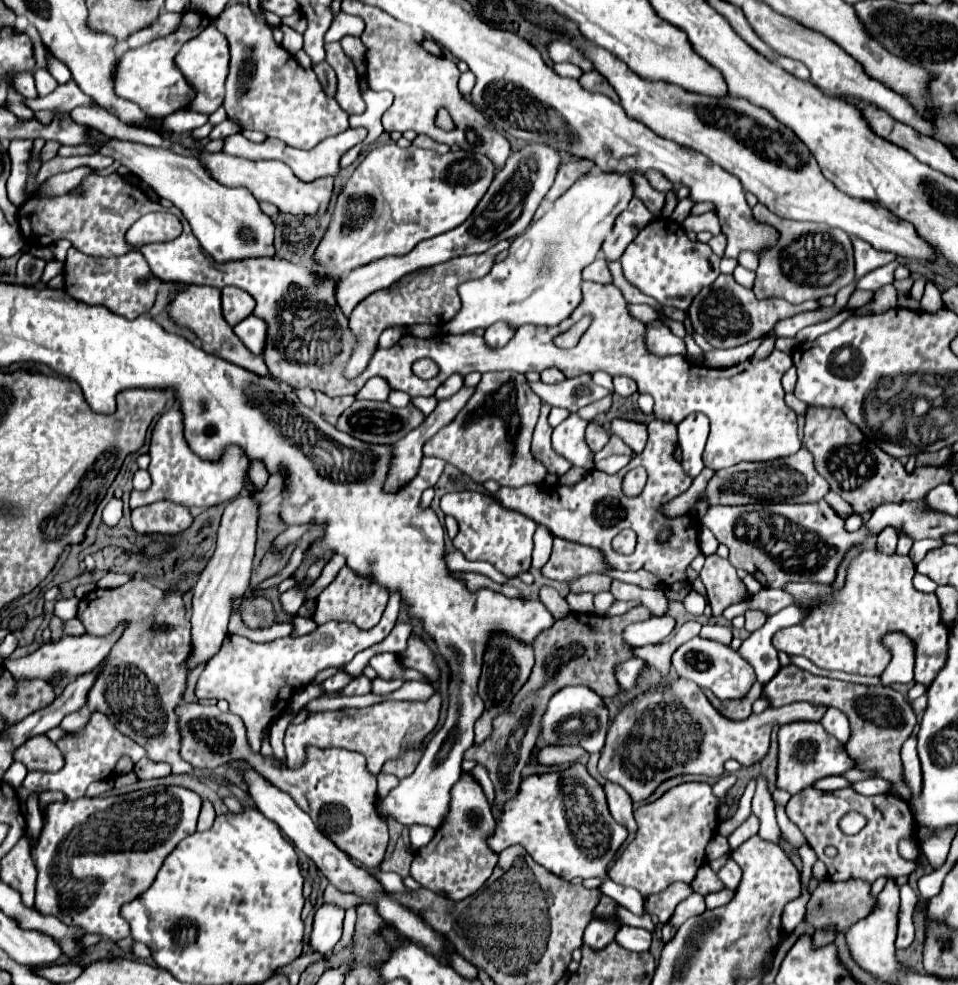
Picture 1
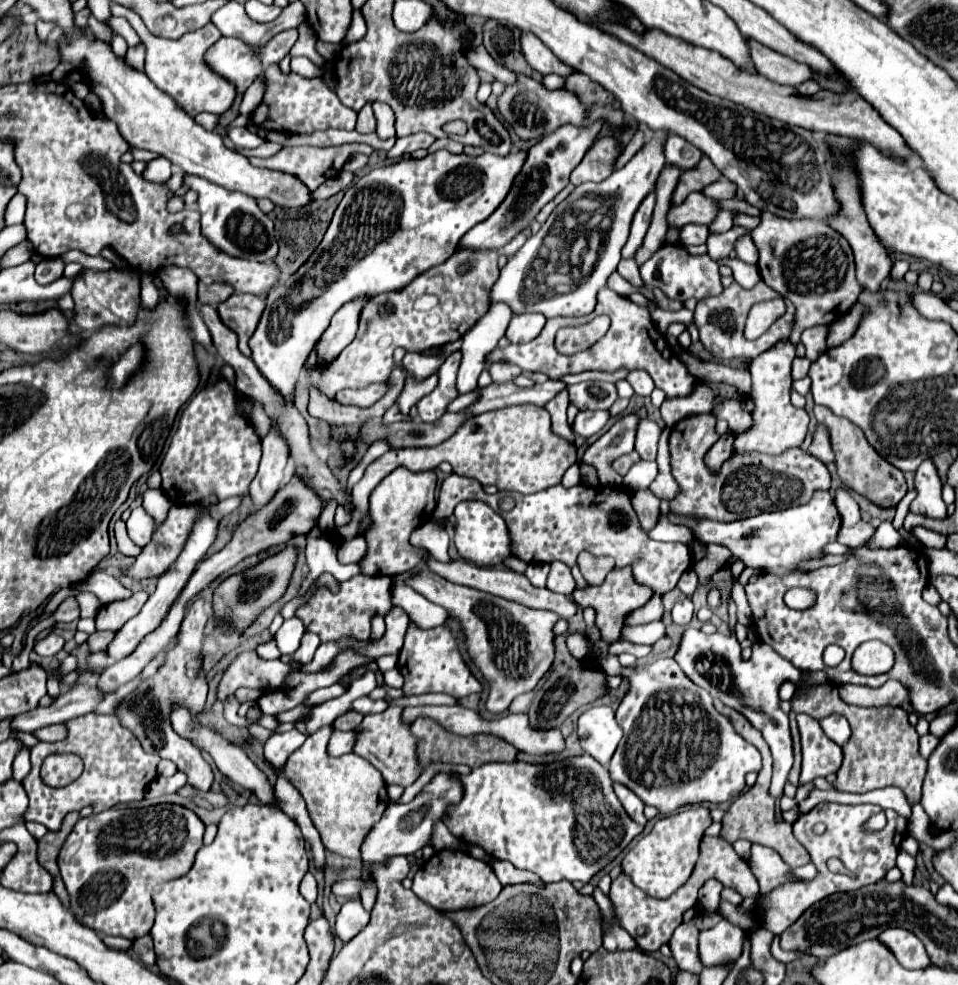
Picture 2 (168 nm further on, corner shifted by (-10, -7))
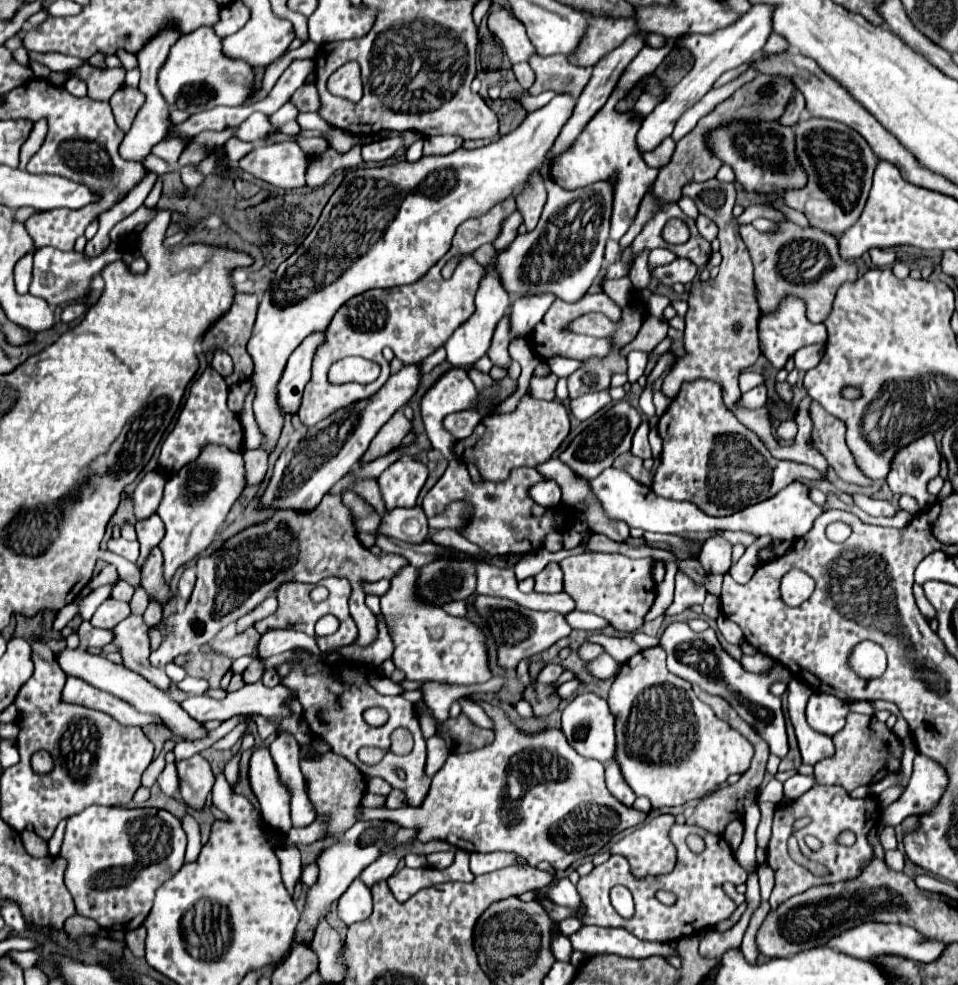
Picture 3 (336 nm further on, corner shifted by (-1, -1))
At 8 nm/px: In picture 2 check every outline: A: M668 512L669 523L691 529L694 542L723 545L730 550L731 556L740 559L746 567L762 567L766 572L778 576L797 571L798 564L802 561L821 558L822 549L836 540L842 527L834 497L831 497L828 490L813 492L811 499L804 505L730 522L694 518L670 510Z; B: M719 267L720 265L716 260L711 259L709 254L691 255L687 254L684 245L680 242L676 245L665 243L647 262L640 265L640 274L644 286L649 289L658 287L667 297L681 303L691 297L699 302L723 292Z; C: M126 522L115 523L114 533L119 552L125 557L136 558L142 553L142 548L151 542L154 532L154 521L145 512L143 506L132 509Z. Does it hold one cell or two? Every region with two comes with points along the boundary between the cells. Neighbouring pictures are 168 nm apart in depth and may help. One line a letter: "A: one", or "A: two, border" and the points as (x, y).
A: one
B: one
C: two, border (126, 522), (125, 529), (127, 535), (141, 548)

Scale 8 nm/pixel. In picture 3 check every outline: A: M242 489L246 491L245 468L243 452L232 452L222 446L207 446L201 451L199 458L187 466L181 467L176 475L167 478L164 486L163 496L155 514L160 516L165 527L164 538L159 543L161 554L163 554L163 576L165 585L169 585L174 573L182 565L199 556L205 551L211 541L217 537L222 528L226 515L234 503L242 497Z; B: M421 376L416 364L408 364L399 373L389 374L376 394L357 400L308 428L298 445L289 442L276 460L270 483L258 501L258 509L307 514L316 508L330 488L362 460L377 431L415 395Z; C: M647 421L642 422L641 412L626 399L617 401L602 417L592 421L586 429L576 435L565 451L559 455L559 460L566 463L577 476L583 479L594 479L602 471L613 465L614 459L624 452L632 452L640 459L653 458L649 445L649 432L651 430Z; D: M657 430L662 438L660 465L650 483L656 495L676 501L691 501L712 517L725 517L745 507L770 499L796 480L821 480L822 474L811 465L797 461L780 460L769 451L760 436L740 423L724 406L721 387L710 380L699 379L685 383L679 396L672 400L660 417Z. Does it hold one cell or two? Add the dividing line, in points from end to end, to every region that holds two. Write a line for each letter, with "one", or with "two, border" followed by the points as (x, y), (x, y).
A: one
B: one
C: two, border (641, 421), (631, 438), (630, 451)
D: one

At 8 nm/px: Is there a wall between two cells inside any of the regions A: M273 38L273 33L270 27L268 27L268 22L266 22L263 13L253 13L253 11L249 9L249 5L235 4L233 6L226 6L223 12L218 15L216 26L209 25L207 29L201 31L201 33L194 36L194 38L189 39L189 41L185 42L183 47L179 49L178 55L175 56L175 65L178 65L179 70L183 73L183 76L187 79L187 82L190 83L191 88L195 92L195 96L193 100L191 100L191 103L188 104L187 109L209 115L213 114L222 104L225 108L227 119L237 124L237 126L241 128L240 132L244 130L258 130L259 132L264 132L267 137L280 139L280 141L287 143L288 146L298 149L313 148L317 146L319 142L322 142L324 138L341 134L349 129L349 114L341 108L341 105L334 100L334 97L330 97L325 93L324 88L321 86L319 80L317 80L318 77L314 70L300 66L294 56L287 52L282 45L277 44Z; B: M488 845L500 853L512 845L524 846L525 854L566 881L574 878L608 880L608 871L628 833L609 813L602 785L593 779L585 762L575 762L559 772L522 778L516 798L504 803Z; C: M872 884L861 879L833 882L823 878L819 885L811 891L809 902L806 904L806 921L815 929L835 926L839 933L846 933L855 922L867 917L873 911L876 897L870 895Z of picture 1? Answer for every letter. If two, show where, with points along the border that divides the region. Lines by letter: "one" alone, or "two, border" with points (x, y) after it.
A: two, border (216, 26), (227, 40), (229, 51), (228, 72), (224, 81), (222, 103)
B: one
C: one

